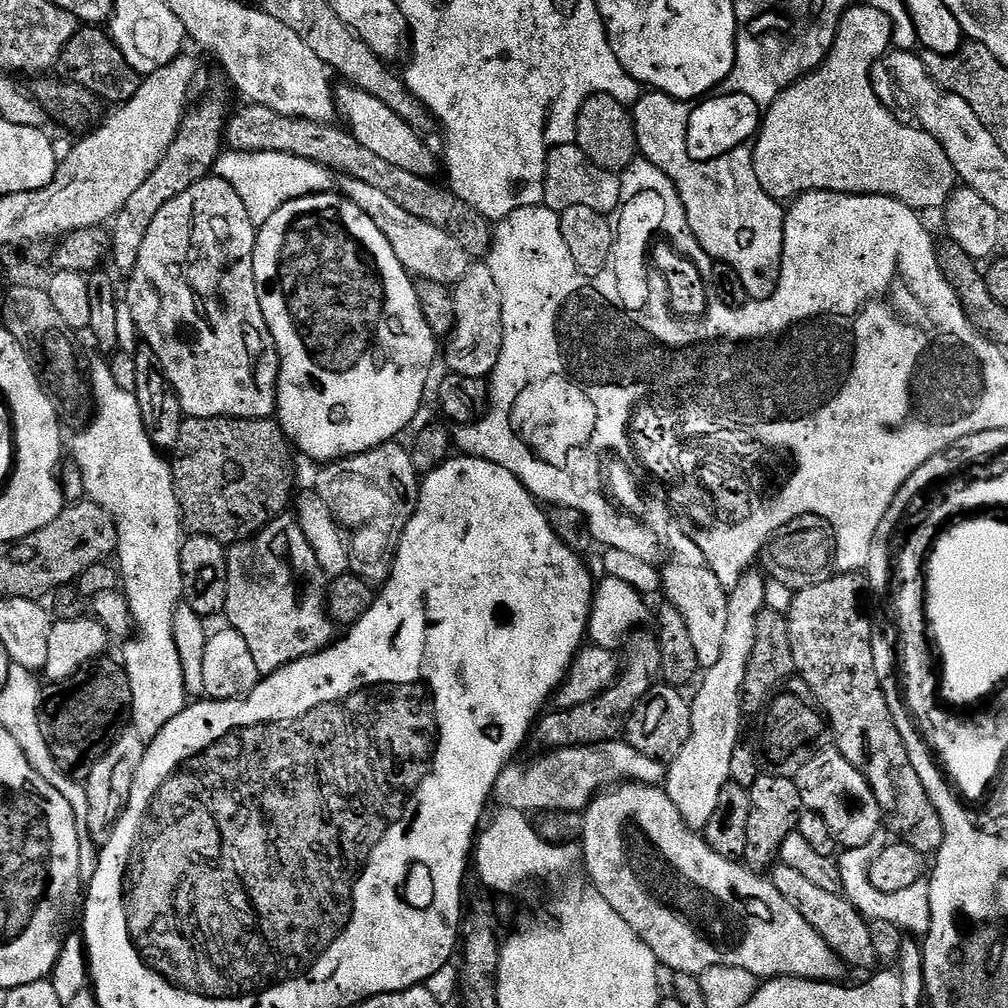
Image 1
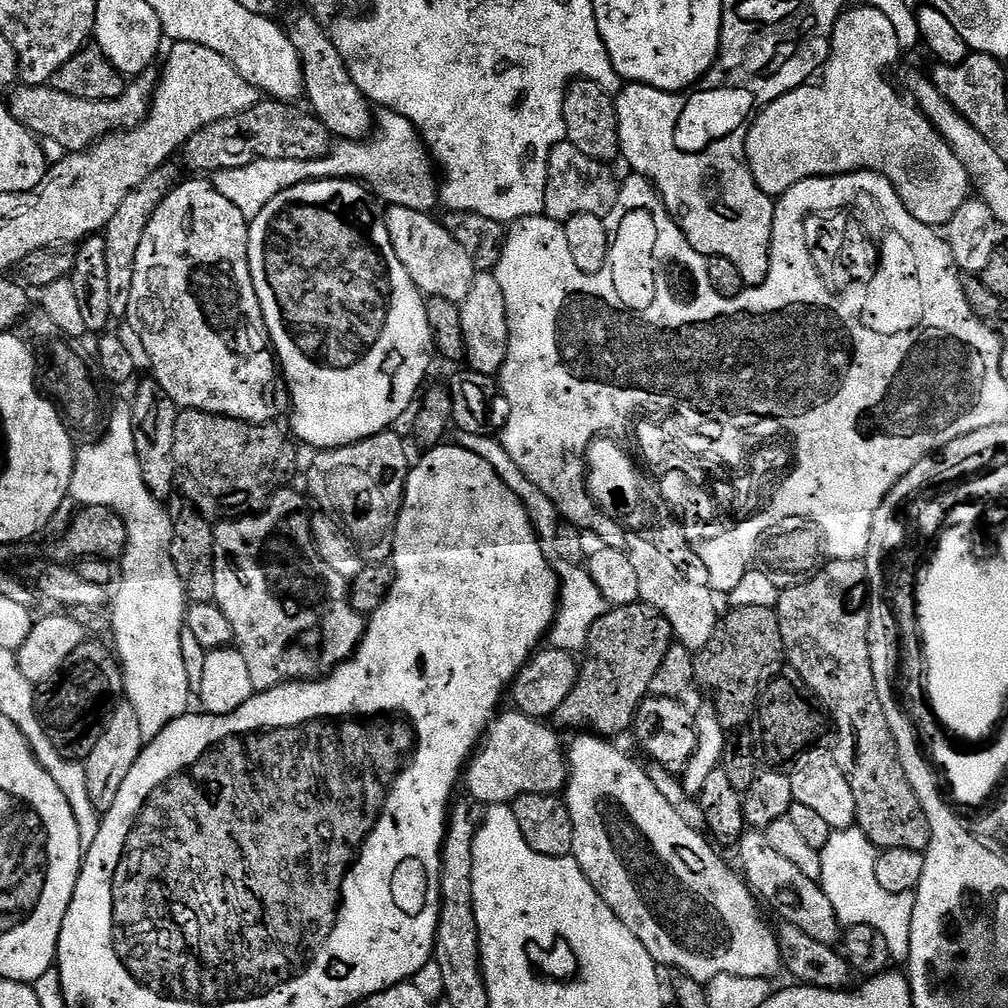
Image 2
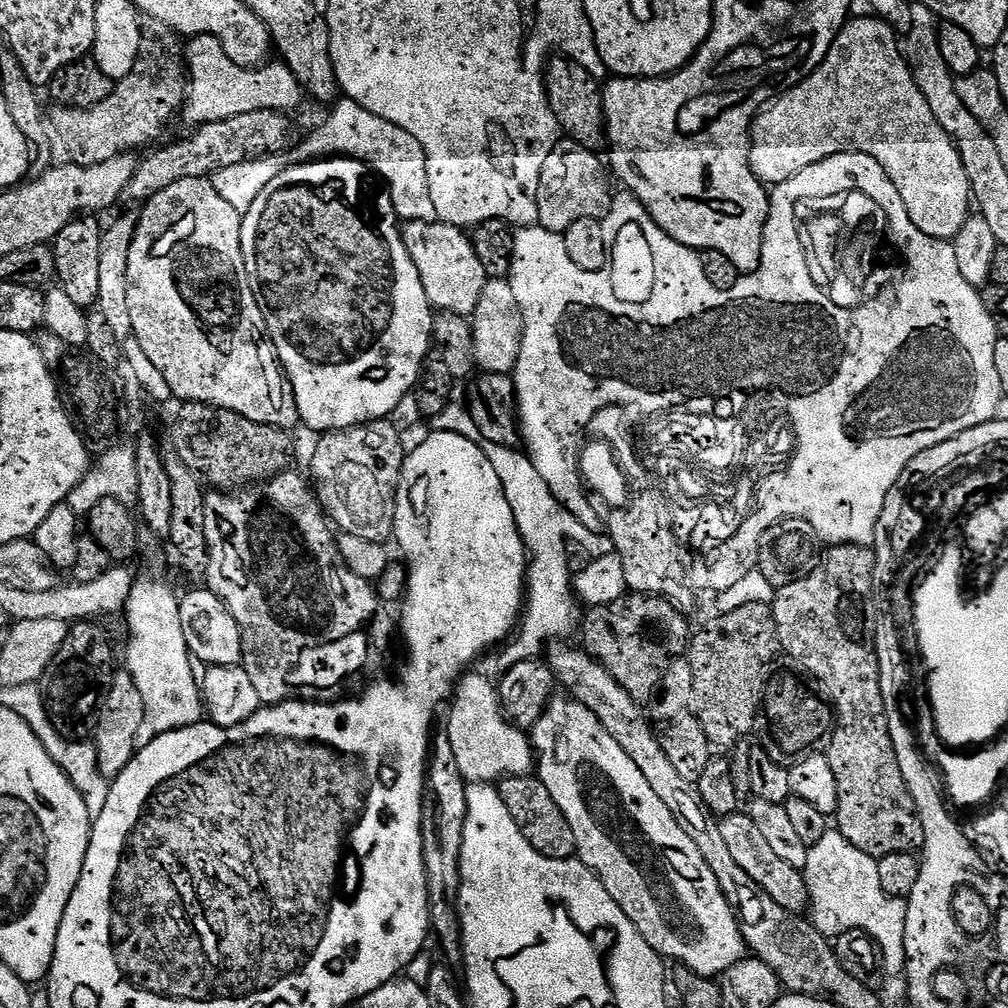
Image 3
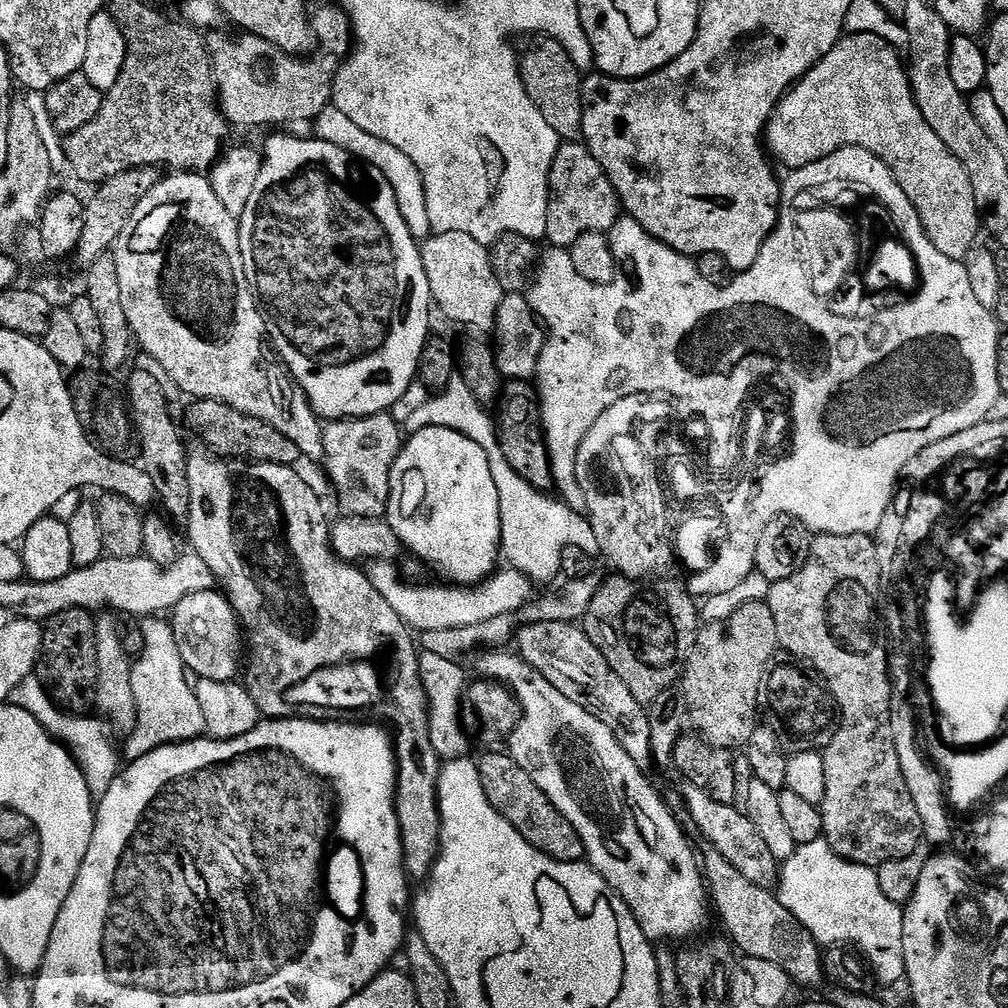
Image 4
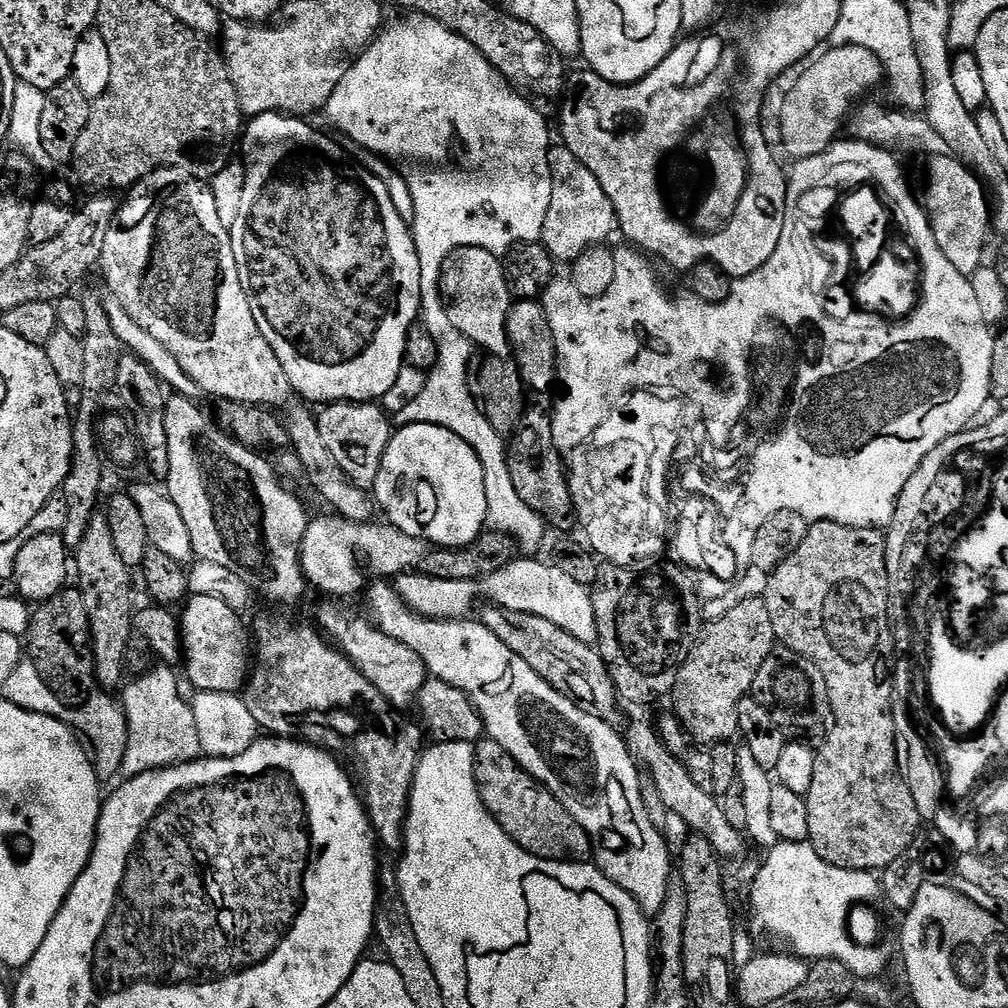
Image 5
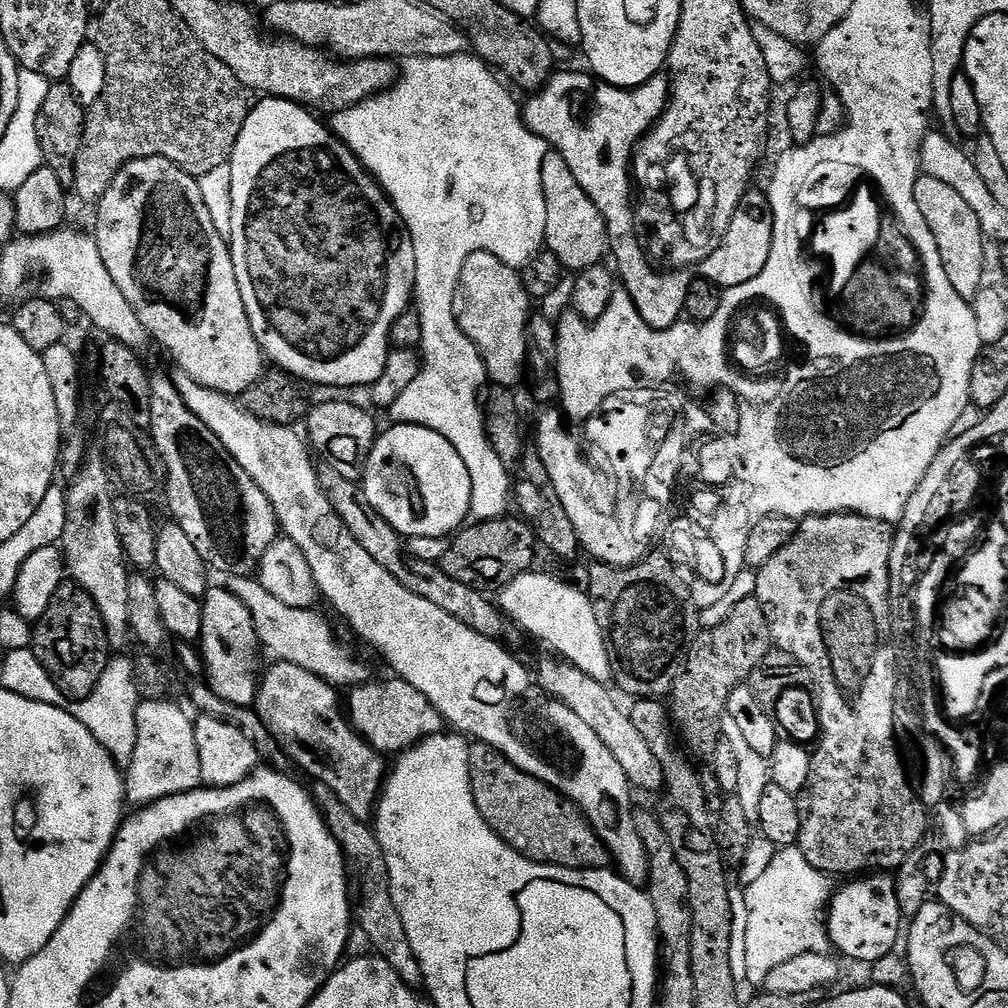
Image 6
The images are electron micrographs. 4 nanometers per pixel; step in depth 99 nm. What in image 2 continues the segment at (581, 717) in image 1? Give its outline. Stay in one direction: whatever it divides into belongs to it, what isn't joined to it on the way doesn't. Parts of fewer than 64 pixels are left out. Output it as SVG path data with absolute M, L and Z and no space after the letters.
M639 602L609 607L588 632L587 651L596 663L596 677L585 679L558 706L554 717L557 729L591 730L601 738L616 738L633 727L636 711L648 699L651 682L674 643L672 627L662 612Z

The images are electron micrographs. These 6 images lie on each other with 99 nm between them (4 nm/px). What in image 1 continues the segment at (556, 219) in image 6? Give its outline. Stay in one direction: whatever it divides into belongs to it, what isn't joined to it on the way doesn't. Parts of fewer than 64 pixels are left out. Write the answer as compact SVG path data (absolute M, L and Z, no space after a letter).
M574 142L559 144L548 149L543 205L554 214L570 210L570 206L586 206L589 210L605 214L615 213L620 207L620 176L594 166L594 162L590 162Z

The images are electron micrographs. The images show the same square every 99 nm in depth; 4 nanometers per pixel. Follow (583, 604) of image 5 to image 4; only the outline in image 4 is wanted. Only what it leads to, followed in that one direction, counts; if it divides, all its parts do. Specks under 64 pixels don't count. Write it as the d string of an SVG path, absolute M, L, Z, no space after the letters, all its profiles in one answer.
M374 560L367 565L370 586L394 606L394 614L402 618L413 633L419 634L428 630L454 630L455 627L475 626L497 618L500 614L518 611L534 596L533 581L508 566L497 571L487 582L479 586L444 586L448 588L432 588L419 584L407 584L400 576L399 567L390 560Z

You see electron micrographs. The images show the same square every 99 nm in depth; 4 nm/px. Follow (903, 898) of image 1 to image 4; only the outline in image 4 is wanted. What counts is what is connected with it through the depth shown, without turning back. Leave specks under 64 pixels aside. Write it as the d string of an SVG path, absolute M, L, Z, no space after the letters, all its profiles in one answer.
M823 836L817 842L799 845L795 854L783 861L778 872L776 893L817 944L826 948L836 945L856 947L869 964L873 977L886 986L905 979L905 946L902 943L904 908L886 898L875 869L842 859L830 846L827 837Z

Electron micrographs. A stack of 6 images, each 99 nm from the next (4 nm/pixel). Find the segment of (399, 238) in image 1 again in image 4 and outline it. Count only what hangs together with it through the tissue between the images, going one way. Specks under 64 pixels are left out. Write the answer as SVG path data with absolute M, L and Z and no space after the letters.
M437 232L423 241L420 257L435 307L439 311L441 308L456 324L491 333L506 294L494 274L489 249L465 232Z

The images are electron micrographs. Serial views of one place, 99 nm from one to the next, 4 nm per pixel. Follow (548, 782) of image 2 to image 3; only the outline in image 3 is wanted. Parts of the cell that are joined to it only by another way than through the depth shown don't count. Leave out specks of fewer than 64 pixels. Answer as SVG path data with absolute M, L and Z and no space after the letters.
M472 670L460 677L454 696L446 739L454 750L454 762L458 762L458 770L465 781L478 784L507 780L509 776L533 775L538 757L529 733L523 728L517 728L504 715L497 685L487 675Z

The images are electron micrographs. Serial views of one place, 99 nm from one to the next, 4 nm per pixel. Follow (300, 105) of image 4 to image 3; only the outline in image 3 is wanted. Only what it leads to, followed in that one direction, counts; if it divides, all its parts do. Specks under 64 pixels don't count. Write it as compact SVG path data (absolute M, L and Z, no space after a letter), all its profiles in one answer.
M194 36L186 44L188 94L182 109L182 120L192 126L213 124L238 114L254 110L270 110L292 114L306 100L306 93L298 78L283 62L265 63L255 70L235 64L226 54L222 42L213 36Z

